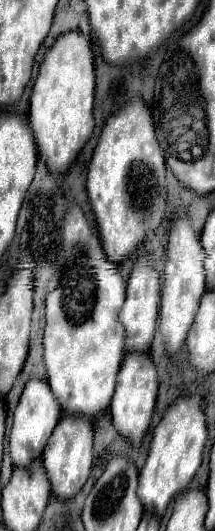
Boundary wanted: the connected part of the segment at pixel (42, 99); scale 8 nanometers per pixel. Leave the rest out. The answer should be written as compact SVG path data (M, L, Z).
M78 30L58 36L54 46L46 52L44 62L40 64L40 72L30 96L30 126L34 132L38 152L44 158L46 166L54 174L66 174L72 162L76 160L78 152L84 148L84 144L90 140L94 132L94 58L88 38Z

